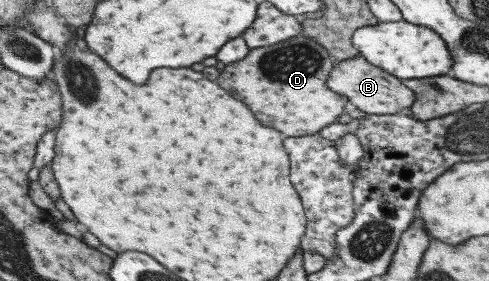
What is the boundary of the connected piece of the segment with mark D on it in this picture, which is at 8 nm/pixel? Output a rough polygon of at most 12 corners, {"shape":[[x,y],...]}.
{"shape":[[300,33],[216,83],[286,137],[337,121],[334,58]]}

